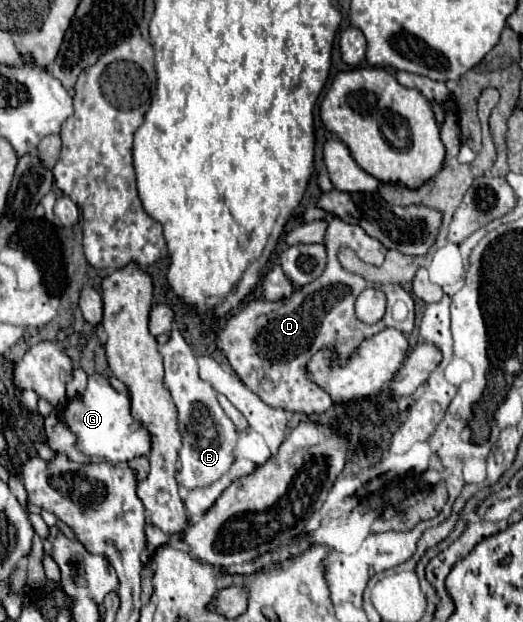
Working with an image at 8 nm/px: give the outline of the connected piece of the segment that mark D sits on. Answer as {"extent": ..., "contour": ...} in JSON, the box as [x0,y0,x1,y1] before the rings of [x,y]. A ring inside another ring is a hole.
{"extent":[216,217,414,415],"contour":[[[334,217],[328,221],[326,239],[324,239],[328,265],[314,283],[300,287],[290,297],[280,299],[280,301],[258,299],[258,301],[246,303],[216,333],[216,345],[220,351],[224,351],[230,367],[238,373],[242,383],[270,407],[280,407],[284,411],[306,413],[306,415],[314,415],[314,413],[318,415],[318,413],[332,409],[334,403],[332,403],[330,395],[322,387],[314,385],[306,375],[306,363],[318,349],[334,347],[336,359],[340,361],[352,349],[356,349],[360,345],[360,341],[376,335],[378,331],[382,331],[386,327],[400,329],[406,335],[410,335],[414,329],[412,295],[406,289],[402,289],[400,285],[368,283],[354,273],[342,271],[342,267],[336,259],[336,253],[342,245],[354,249],[364,263],[372,263],[372,265],[382,265],[384,255],[388,251],[380,241],[368,237],[358,225],[348,225]],[[366,287],[380,289],[388,299],[386,315],[382,317],[382,321],[378,321],[374,325],[362,323],[354,313],[354,301],[356,301],[358,293]],[[398,301],[402,301],[404,307],[400,307],[400,317],[394,317],[392,309],[394,309],[394,303],[398,303]]]}

